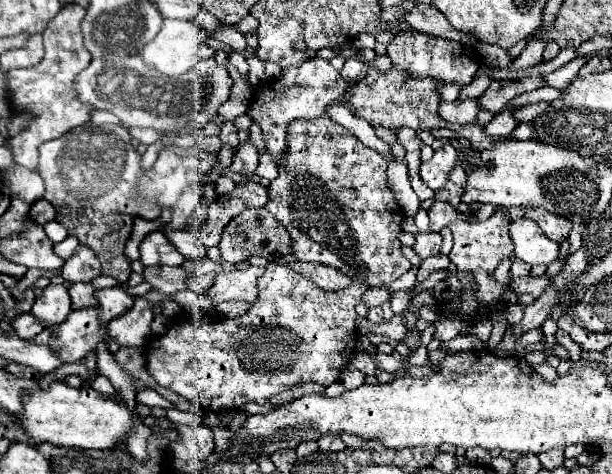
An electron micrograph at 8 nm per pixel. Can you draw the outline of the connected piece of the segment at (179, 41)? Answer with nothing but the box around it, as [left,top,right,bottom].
[141,18,215,76]

